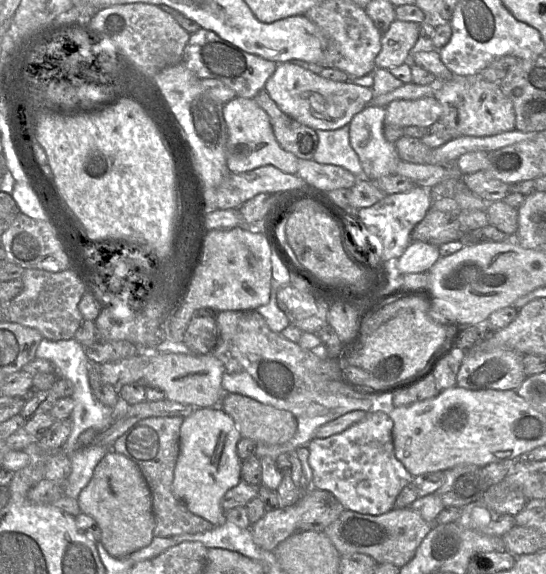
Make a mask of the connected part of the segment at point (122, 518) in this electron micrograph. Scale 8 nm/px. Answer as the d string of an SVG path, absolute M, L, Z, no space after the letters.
M111 449L96 465L92 478L77 498L81 513L89 515L101 530L100 541L115 558L125 558L154 538L155 518L149 486L138 465Z

